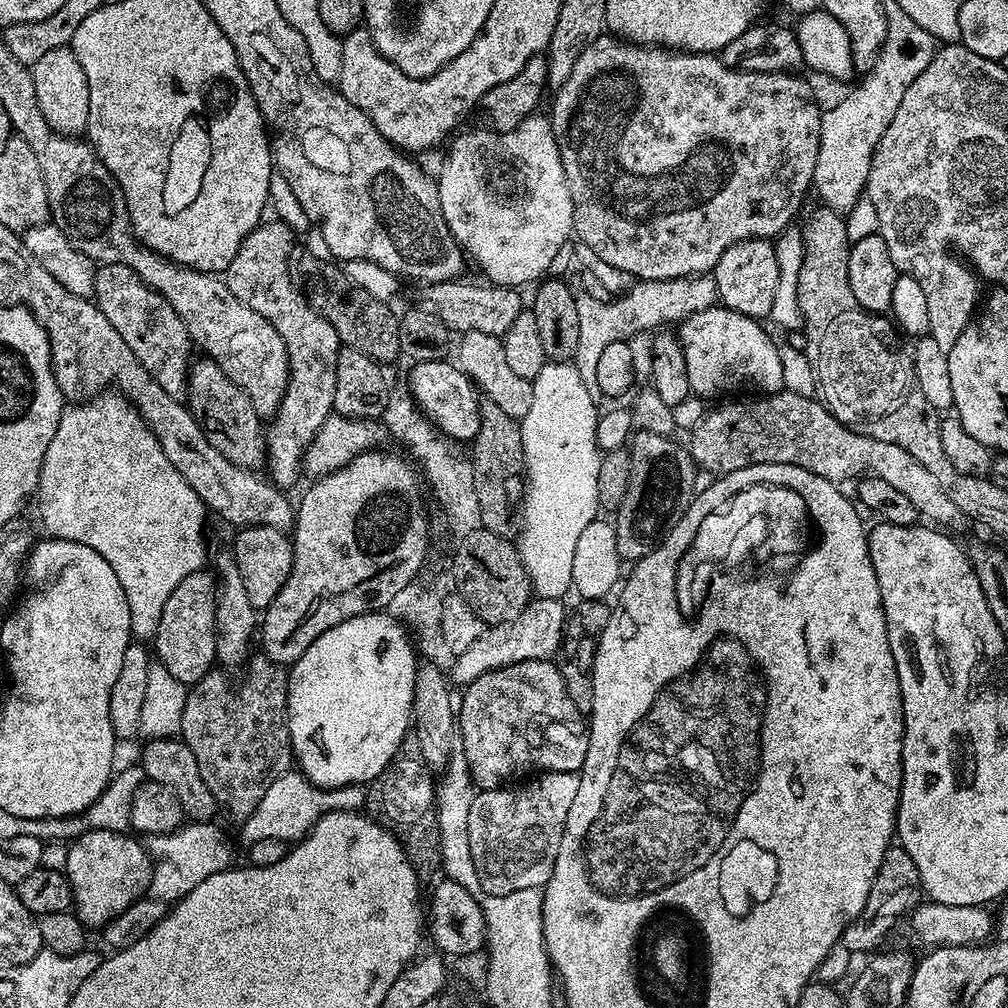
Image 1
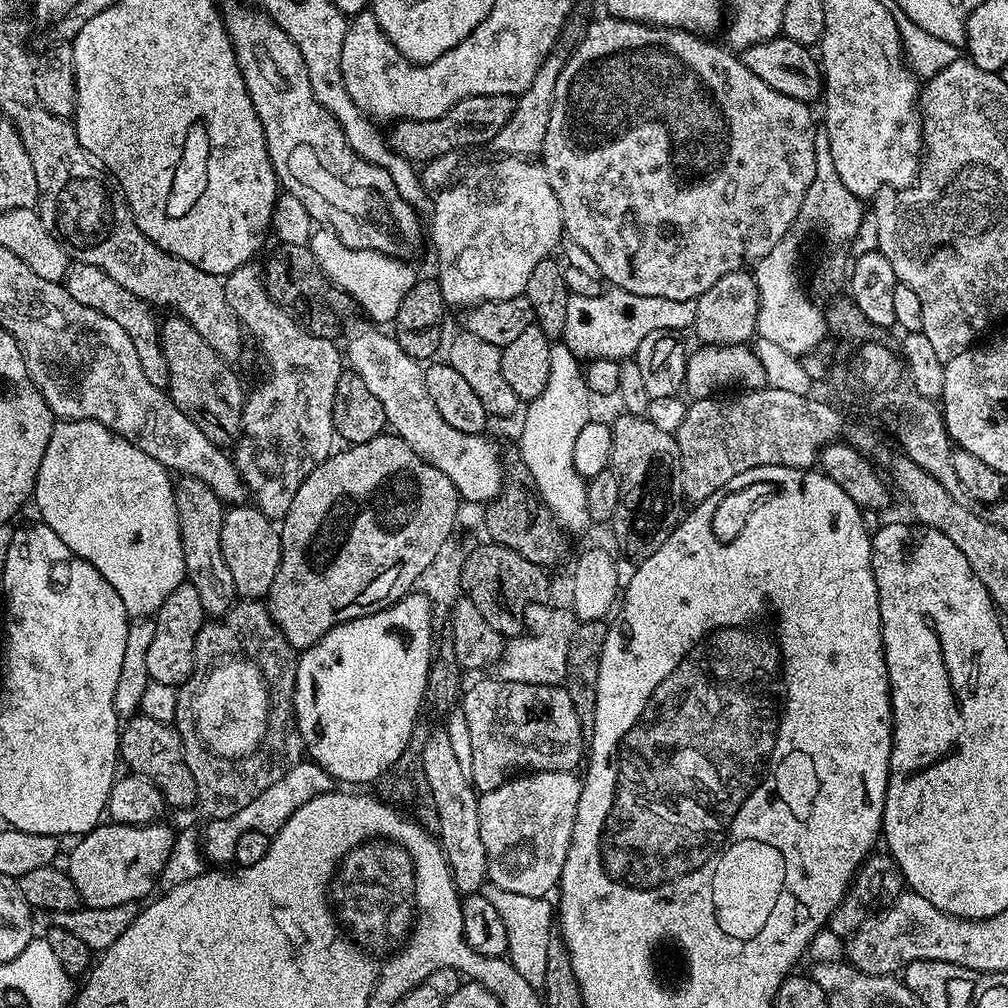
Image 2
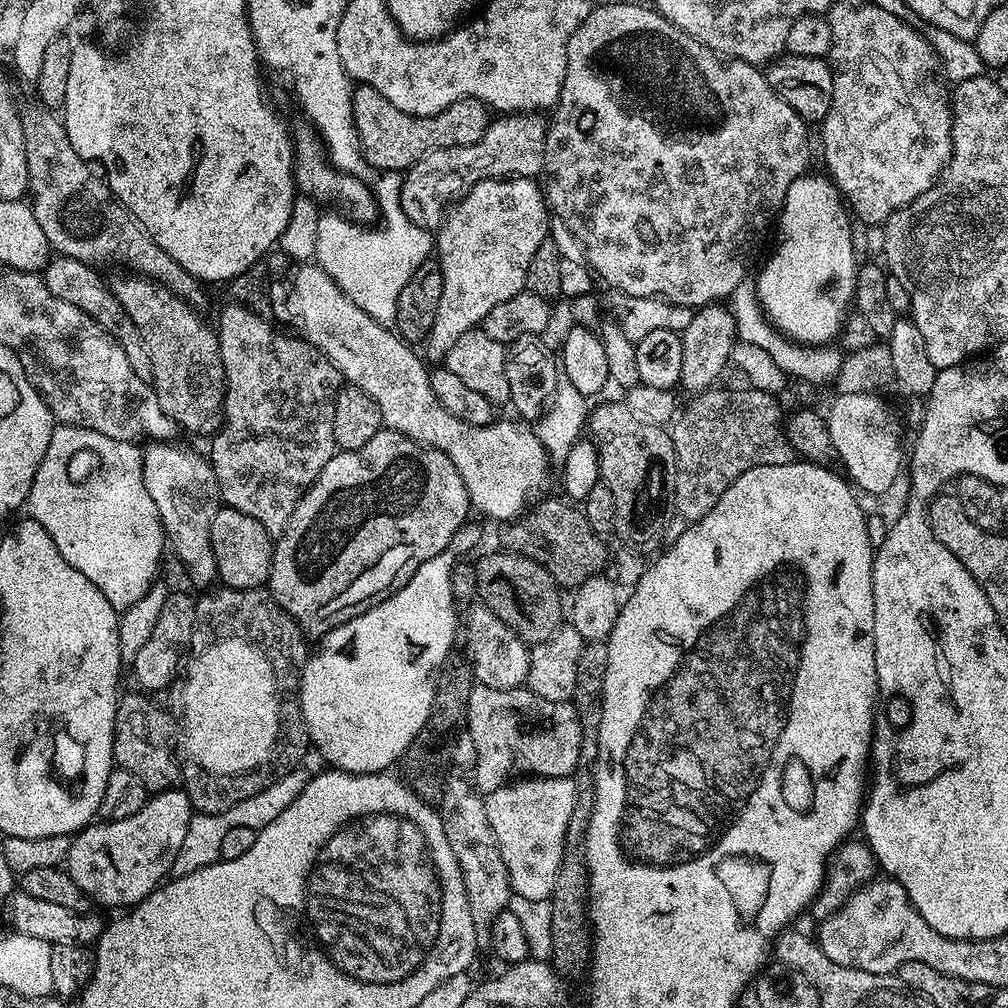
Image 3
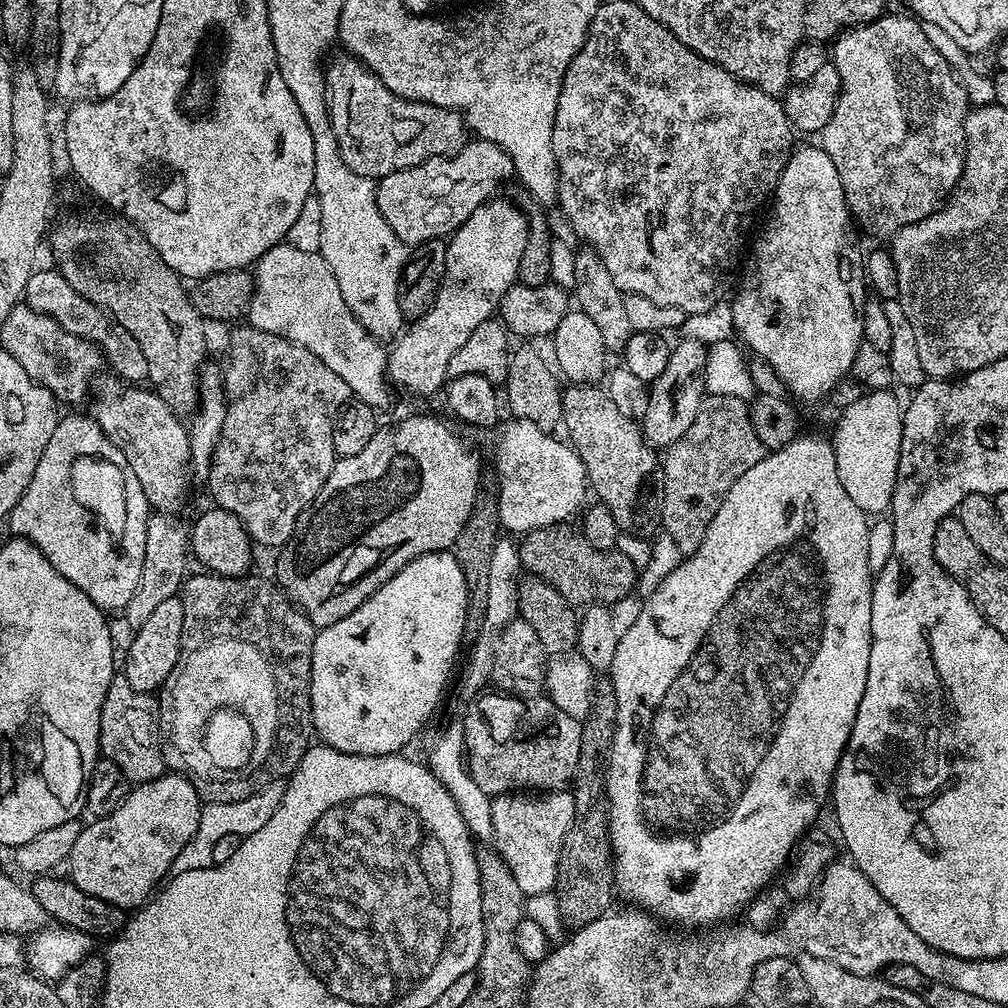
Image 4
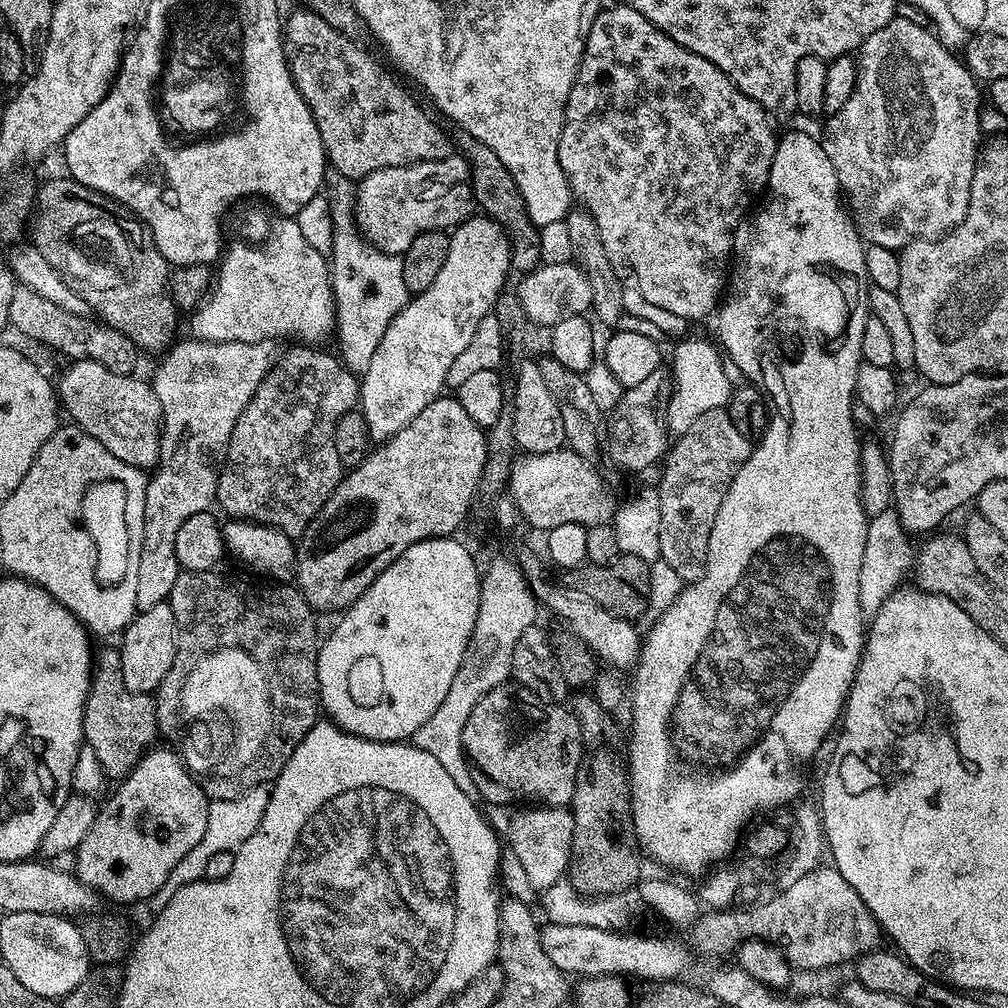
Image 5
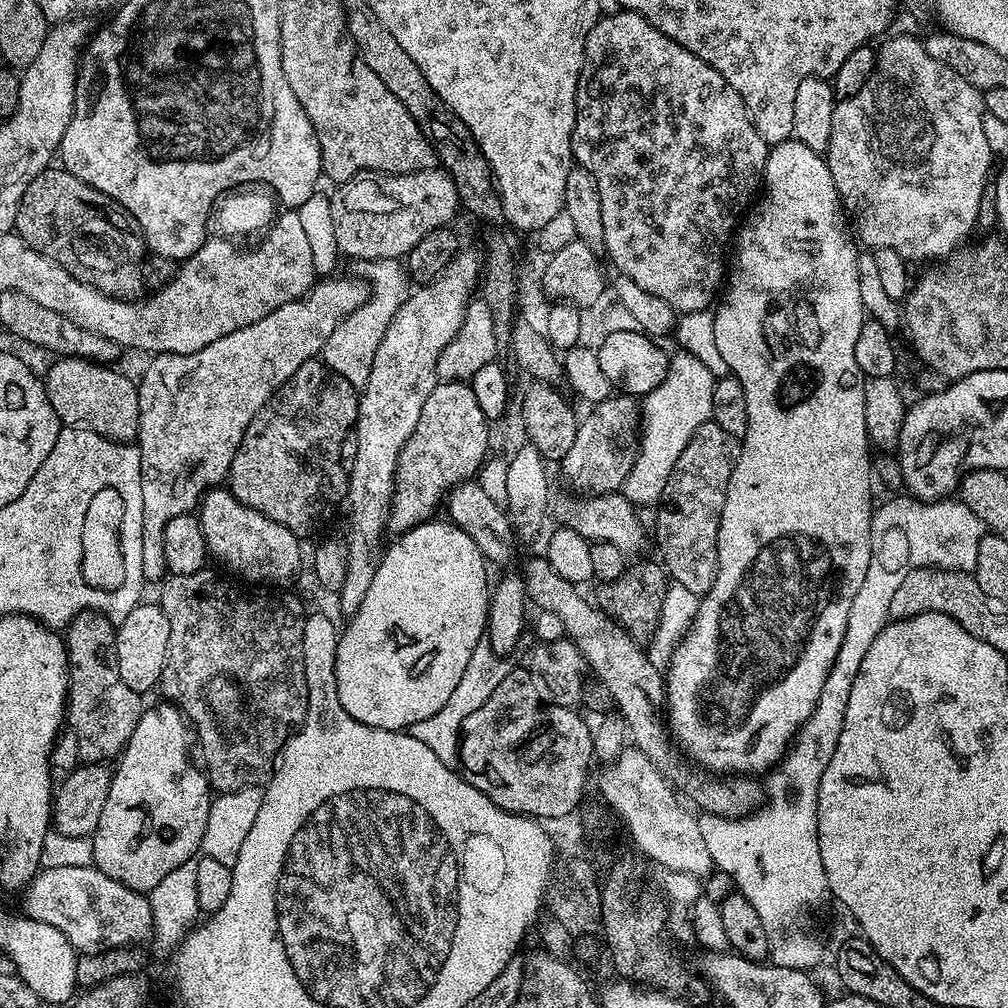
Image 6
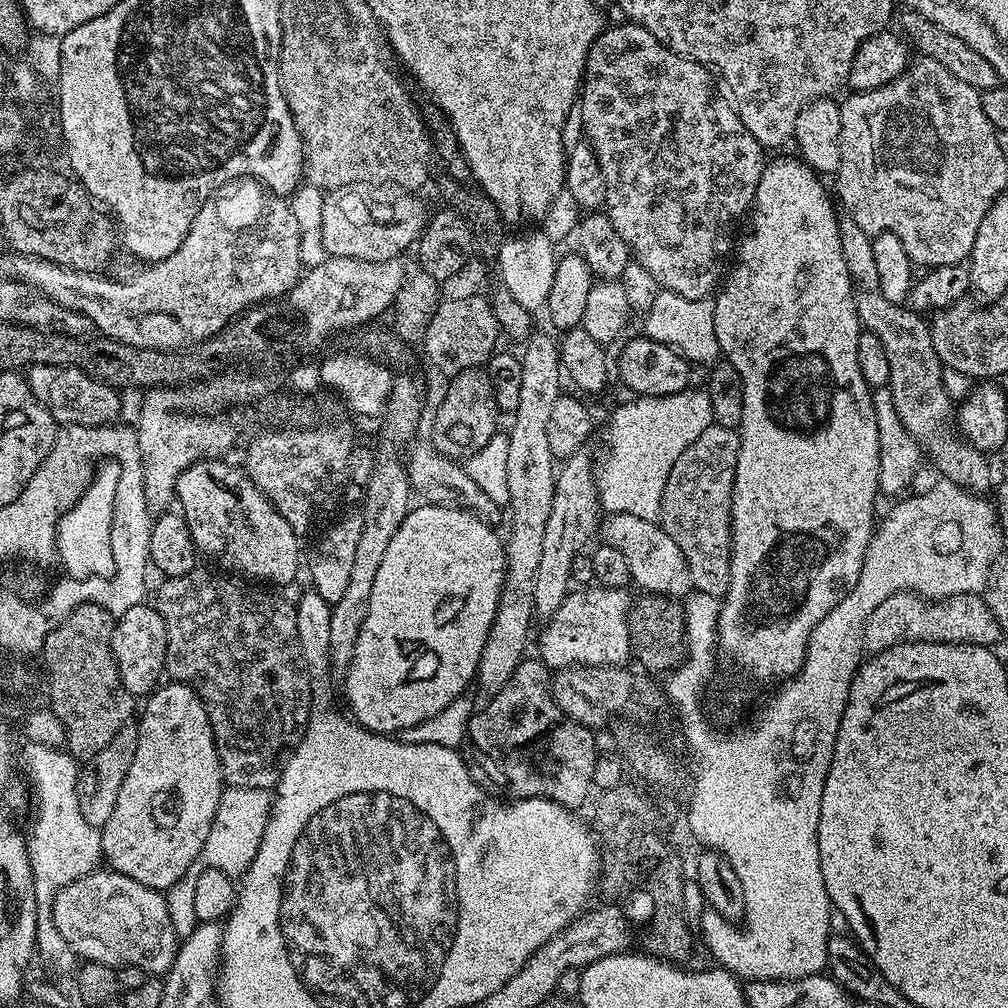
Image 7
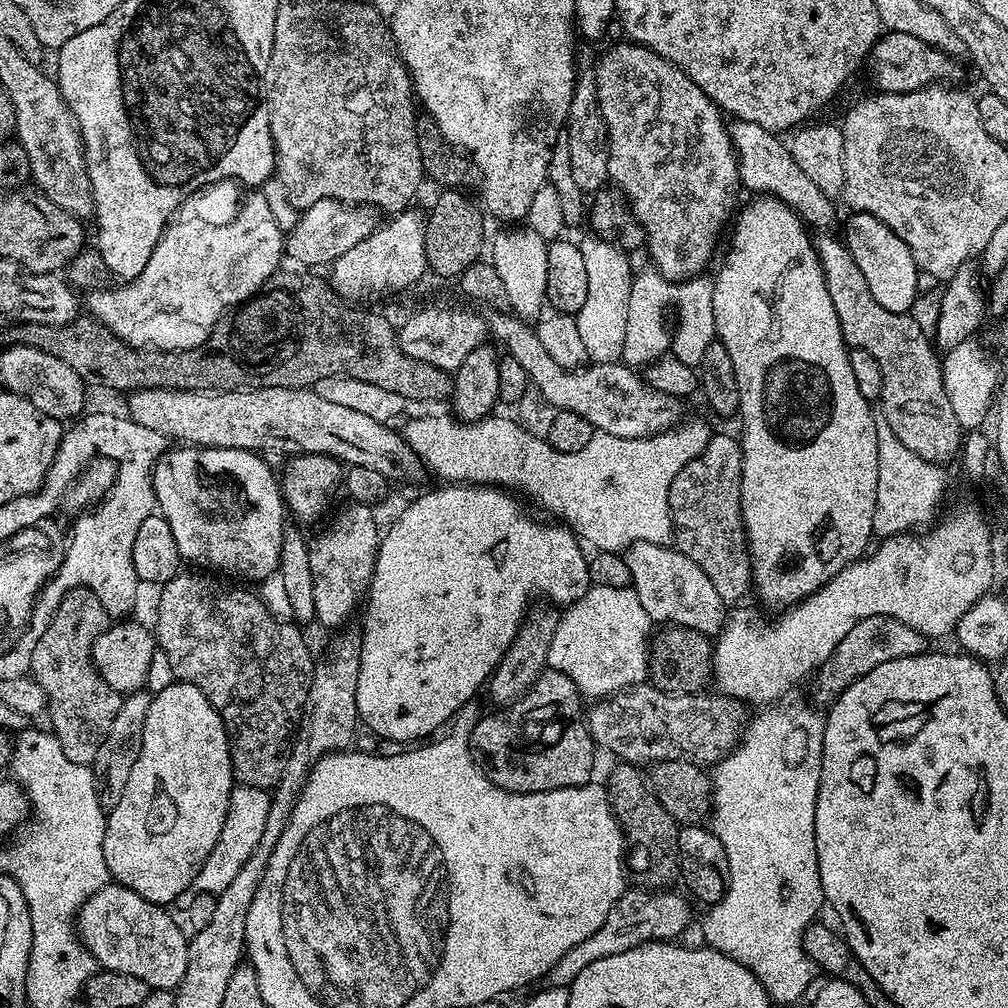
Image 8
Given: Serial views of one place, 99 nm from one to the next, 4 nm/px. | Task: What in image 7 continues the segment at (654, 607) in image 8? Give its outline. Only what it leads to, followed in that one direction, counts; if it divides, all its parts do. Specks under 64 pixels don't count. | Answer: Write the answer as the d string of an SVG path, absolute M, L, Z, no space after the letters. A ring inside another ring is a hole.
M611 513L608 521L601 523L598 536L603 543L614 546L614 550L622 550L627 564L630 566L632 584L644 589L645 593L653 596L667 596L669 598L687 597L692 583L686 562L682 558L682 550L678 550L674 538L666 534L656 520L638 518L636 514Z

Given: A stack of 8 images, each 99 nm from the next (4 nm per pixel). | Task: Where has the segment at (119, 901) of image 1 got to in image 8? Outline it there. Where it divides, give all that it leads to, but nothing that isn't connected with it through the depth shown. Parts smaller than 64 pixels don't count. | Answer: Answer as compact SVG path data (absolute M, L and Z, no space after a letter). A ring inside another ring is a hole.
M176 682L173 685L173 688L164 688L160 693L157 691L153 695L150 711L146 714L146 730L142 730L142 750L138 750L138 762L134 762L134 770L130 770L130 778L126 781L126 790L122 790L122 798L118 798L118 806L114 806L107 813L106 834L102 842L102 854L106 854L109 877L115 883L126 886L137 892L139 896L161 906L171 905L171 900L178 899L184 891L189 891L193 887L195 878L202 868L202 862L206 862L210 850L214 850L214 842L218 842L218 834L222 832L223 822L226 820L234 785L230 746L222 718L217 712L213 712L206 694L202 694L198 686L187 682Z

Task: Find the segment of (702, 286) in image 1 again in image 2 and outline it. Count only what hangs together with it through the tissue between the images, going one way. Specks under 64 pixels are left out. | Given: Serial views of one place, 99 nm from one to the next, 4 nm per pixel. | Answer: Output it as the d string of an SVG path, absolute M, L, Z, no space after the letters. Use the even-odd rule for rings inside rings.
M611 287L603 293L602 298L571 297L571 304L566 308L562 342L578 358L610 358L621 361L635 357L642 338L651 331L668 329L684 332L684 329L691 329L695 325L696 318L695 301L631 294L621 288Z

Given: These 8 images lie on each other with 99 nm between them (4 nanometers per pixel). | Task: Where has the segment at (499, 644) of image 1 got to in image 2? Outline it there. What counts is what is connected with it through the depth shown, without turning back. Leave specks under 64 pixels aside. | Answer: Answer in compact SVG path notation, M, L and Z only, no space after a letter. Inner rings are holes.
M551 603L531 604L524 615L526 631L513 636L504 645L504 652L494 665L497 680L526 682L527 684L563 685L566 674L566 658L570 654L570 642L576 633L576 613L564 608L551 608Z

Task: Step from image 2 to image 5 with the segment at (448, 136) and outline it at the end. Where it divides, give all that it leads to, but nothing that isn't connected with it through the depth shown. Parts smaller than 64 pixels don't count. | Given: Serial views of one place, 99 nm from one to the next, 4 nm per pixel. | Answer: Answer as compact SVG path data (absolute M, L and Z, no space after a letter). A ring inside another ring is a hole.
M301 6L286 20L286 48L290 53L292 77L304 101L314 114L318 134L322 134L324 154L329 165L342 176L359 182L374 170L393 168L407 164L421 164L441 160L453 155L454 144L448 136L428 117L428 112L367 52L357 41L334 30L326 18Z

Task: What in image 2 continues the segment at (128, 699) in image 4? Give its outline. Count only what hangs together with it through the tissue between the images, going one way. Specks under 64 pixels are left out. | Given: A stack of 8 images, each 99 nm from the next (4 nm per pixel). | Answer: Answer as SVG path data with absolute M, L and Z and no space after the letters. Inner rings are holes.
M137 714L127 721L120 730L120 754L125 769L146 777L161 791L165 805L172 808L188 808L196 804L196 787L194 774L190 774L190 766L186 766L184 744L180 733L172 724L154 722L154 718L146 718Z

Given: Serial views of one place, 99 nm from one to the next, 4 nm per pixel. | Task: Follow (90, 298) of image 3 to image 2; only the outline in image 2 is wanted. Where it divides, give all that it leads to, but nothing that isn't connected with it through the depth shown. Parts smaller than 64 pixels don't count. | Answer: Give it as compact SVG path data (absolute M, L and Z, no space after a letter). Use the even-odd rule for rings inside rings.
M73 263L69 267L67 276L62 281L68 292L82 302L82 306L90 306L90 310L98 310L98 314L106 314L106 318L114 318L126 334L130 334L130 342L134 342L134 350L138 350L138 362L142 362L142 370L146 373L146 378L154 382L154 386L162 389L168 387L168 363L162 354L160 345L160 324L154 313L153 305L147 304L142 298L130 294L106 270L98 270L98 266L89 264Z

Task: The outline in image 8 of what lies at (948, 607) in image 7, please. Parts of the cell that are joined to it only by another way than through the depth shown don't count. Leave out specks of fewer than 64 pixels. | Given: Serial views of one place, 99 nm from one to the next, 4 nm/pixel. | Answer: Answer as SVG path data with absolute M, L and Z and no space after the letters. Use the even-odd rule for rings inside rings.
M871 616L862 618L842 642L830 654L830 658L817 668L814 673L816 680L816 700L817 705L831 705L833 700L837 700L862 674L870 674L874 666L882 666L882 662L890 662L894 658L906 658L907 656L917 656L925 651L926 638L918 630L914 630L899 616Z

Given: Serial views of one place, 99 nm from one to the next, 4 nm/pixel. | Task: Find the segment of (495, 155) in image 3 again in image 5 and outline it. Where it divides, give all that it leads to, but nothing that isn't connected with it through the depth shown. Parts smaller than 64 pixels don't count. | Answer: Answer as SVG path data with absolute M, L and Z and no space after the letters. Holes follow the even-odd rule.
M459 154L421 164L407 164L404 168L394 166L374 170L359 181L356 188L356 223L364 239L375 248L381 248L383 252L388 252L392 256L400 256L406 250L410 250L418 234L455 228L461 220L468 219L473 208L472 167Z

